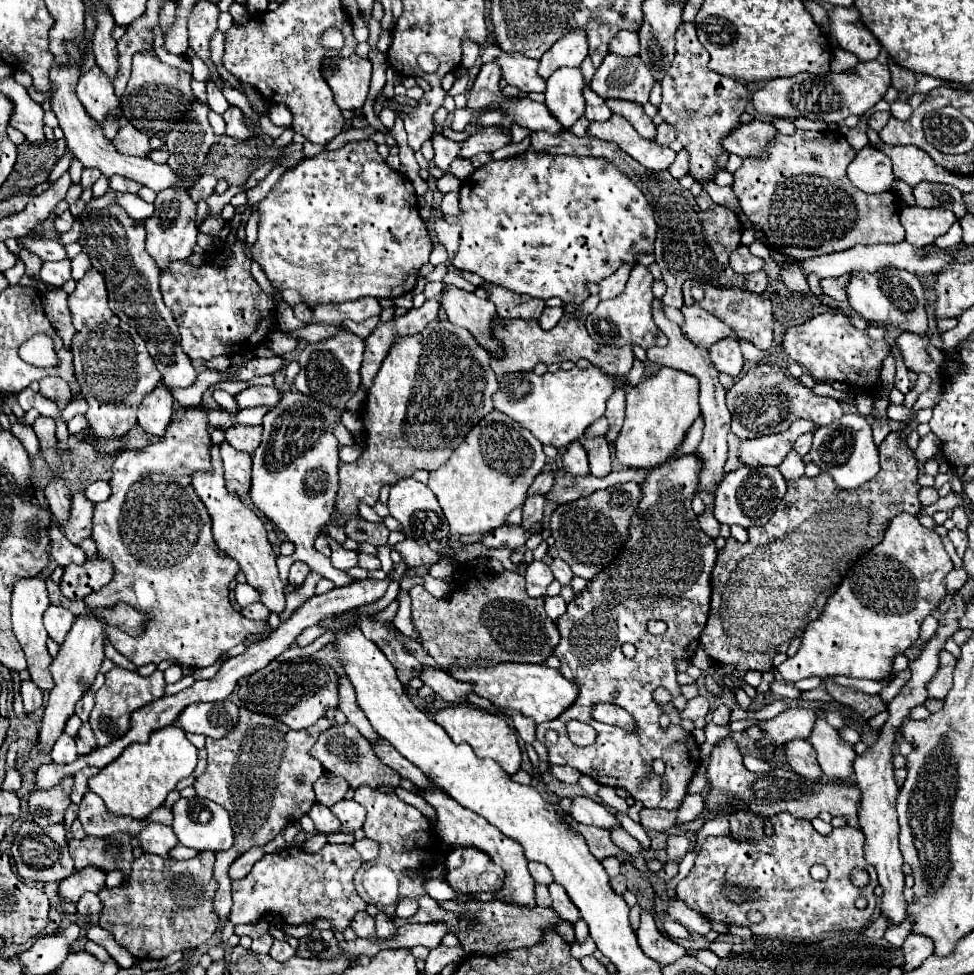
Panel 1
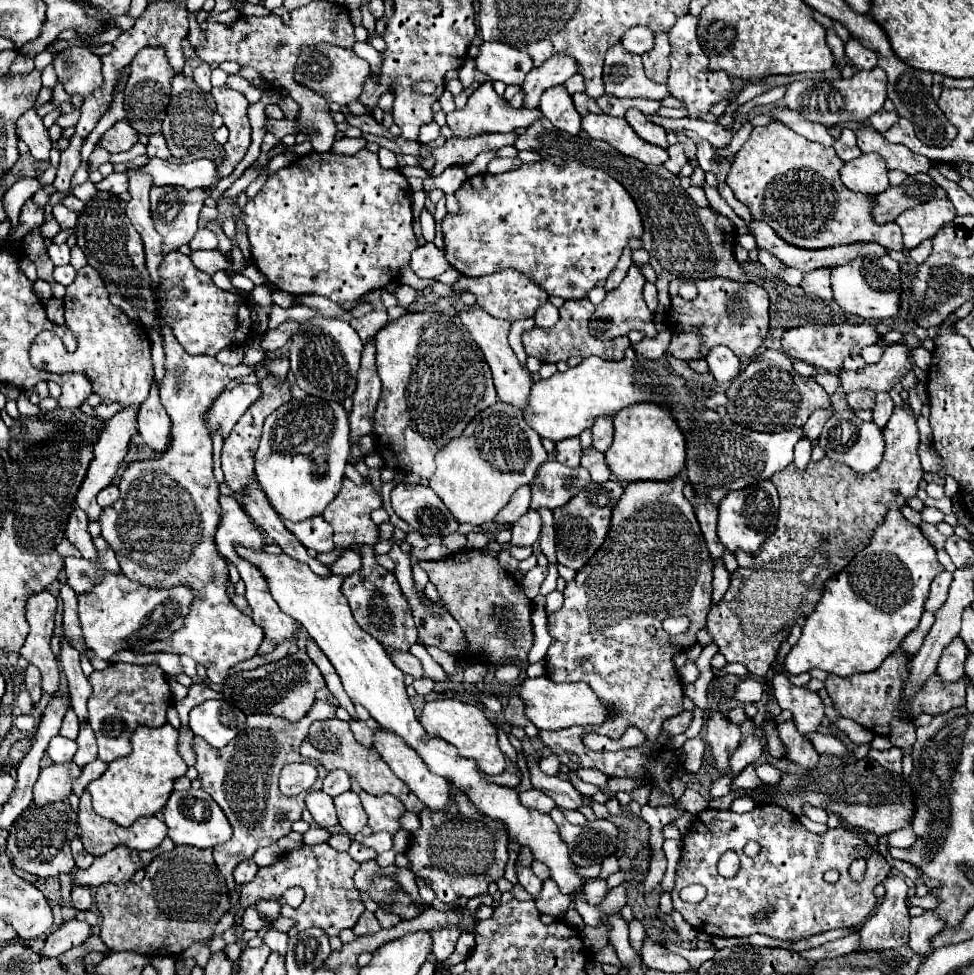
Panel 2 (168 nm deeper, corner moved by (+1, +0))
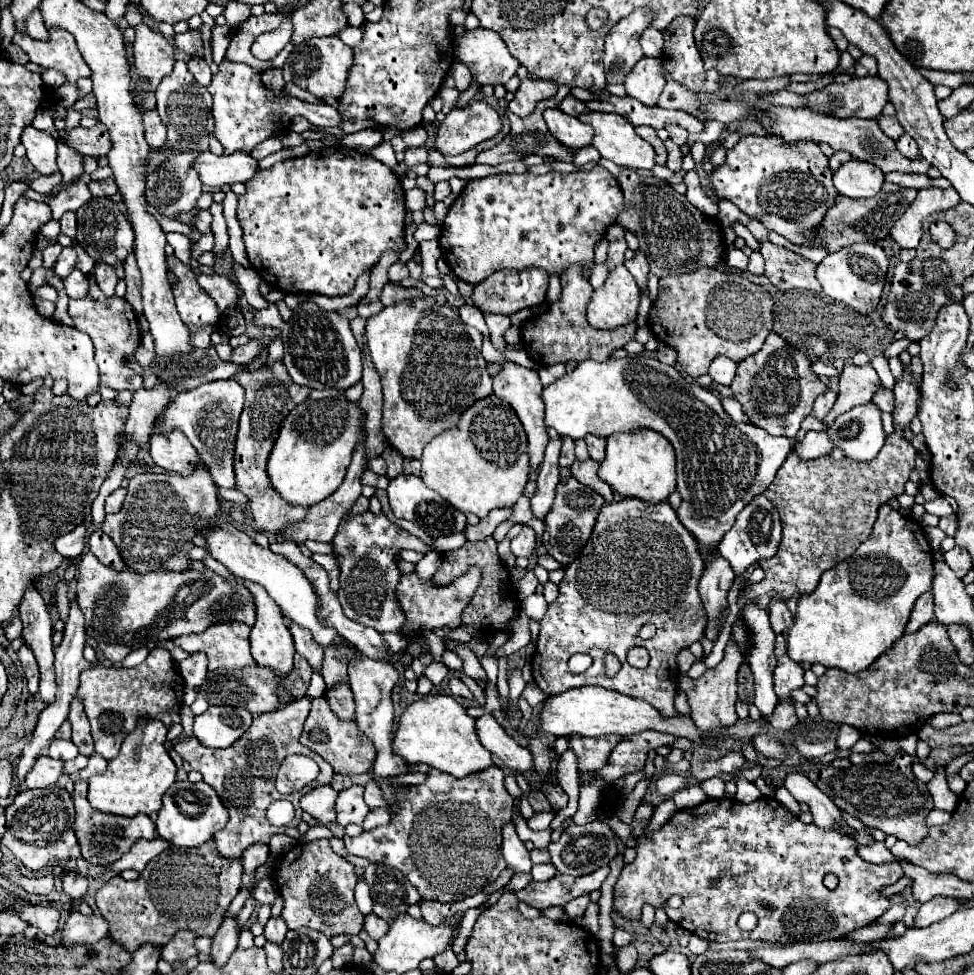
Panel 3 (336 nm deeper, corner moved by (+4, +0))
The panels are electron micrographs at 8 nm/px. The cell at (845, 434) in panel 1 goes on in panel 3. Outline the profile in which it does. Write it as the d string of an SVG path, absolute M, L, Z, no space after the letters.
M868 402L864 406L856 406L850 412L844 412L834 420L832 426L826 426L826 434L834 442L836 448L840 448L848 458L856 462L870 462L876 458L880 448L884 446L884 430L882 430L882 420L880 420L880 410L874 402Z

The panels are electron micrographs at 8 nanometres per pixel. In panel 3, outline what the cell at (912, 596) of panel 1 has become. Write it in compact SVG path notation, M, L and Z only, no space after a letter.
M884 504L878 510L878 518L868 540L860 544L850 558L826 570L826 574L822 574L812 594L800 596L796 620L788 630L790 660L798 664L802 662L822 664L826 668L838 668L852 674L866 670L882 652L886 652L904 634L916 598L930 590L930 584L934 580L932 566L934 566L934 558L922 526L916 522L916 532L914 532L906 516L902 516L900 512Z

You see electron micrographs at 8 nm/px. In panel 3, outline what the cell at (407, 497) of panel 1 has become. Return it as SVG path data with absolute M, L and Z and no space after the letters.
M400 474L390 480L390 486L386 488L386 492L388 492L390 506L392 506L392 512L396 514L396 518L404 518L418 526L426 526L426 534L432 538L464 532L464 528L466 528L466 516L460 510L456 510L452 504L448 504L438 492L430 490L418 476Z

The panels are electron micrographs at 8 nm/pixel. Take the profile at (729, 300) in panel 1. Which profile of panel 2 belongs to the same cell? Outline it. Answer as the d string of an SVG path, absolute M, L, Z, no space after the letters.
M713 276L707 280L695 280L695 286L699 288L699 296L691 302L683 300L677 290L679 290L681 280L671 280L669 284L669 296L671 296L671 308L665 316L665 322L671 326L673 332L701 332L701 358L707 358L709 350L717 344L723 344L727 348L733 350L733 354L741 360L747 362L755 356L755 352L761 348L767 330L769 330L769 296L767 292L753 284L753 282L735 282L735 280L727 280L721 276Z

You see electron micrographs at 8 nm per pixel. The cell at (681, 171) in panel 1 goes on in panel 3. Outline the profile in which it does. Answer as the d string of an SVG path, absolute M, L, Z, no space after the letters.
M666 140L664 144L666 144L666 150L668 150L668 162L666 162L666 166L672 172L682 170L682 152L680 152L680 148L672 140Z

